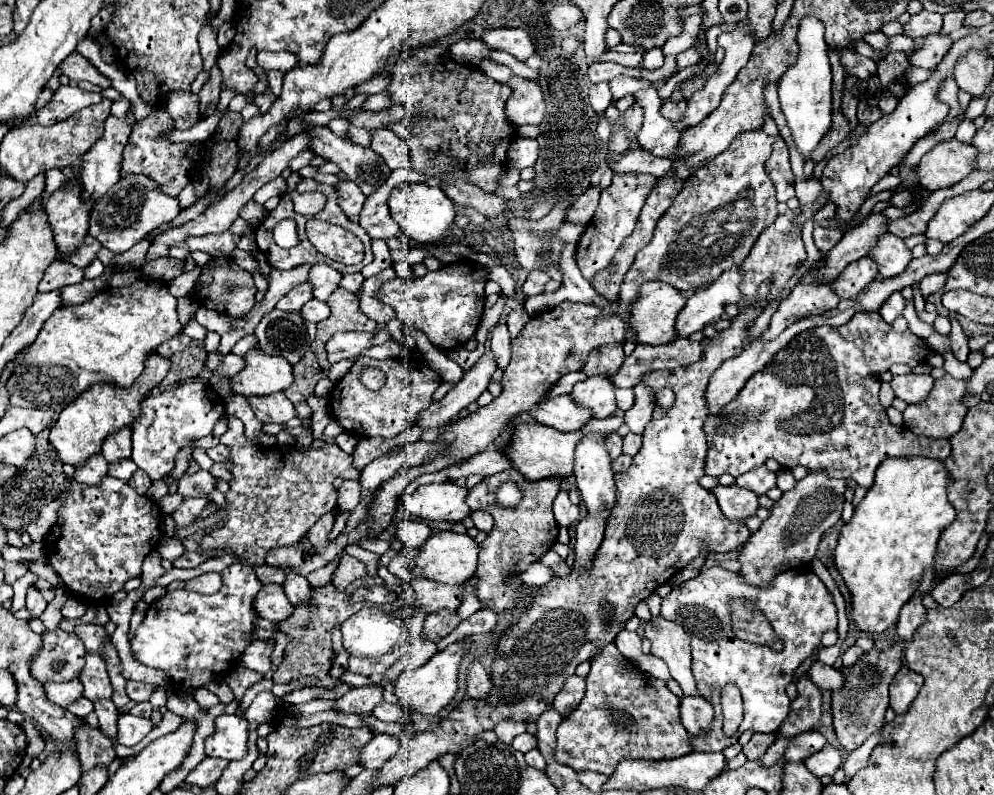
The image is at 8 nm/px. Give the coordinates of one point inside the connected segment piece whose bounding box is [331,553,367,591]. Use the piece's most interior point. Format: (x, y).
(350, 568)

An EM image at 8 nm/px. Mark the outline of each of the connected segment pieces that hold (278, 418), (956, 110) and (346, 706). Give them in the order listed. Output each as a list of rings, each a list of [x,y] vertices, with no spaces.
[[[281,393],[281,395],[269,395],[265,399],[249,399],[255,417],[265,425],[265,423],[281,423],[285,425],[289,419],[293,419],[295,407],[293,403],[289,403],[289,399]]]
[[[951,75],[951,79],[945,79],[945,85],[941,85],[941,91],[939,91],[939,99],[943,103],[949,103],[949,107],[951,107],[949,119],[945,119],[945,121],[953,121],[953,117],[957,117],[961,113],[961,107],[957,101],[957,91],[959,91],[959,87]]]
[[[369,685],[361,689],[351,689],[347,695],[337,699],[337,711],[371,713],[379,703],[383,703],[383,689],[379,685]]]

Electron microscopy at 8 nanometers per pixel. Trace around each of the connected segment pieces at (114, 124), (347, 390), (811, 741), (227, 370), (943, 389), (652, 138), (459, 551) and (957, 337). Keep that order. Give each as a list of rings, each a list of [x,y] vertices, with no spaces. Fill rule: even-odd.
[[[109,115],[109,119],[105,121],[103,137],[99,137],[83,157],[85,175],[81,177],[81,183],[85,201],[101,199],[121,179],[123,147],[129,139],[133,123],[133,115],[129,115],[129,119],[117,119]]]
[[[357,357],[349,373],[343,379],[339,379],[333,387],[333,393],[329,397],[331,413],[337,419],[337,423],[349,433],[361,437],[399,437],[417,421],[419,413],[431,405],[431,395],[439,385],[441,377],[425,363],[409,363],[403,359]],[[365,365],[373,365],[385,371],[387,381],[379,391],[369,391],[361,385],[359,371]]]
[[[807,731],[805,735],[797,735],[791,747],[785,751],[787,761],[805,761],[813,753],[821,751],[827,745],[827,739],[819,731]]]
[[[233,353],[225,355],[225,357],[223,357],[223,363],[221,363],[221,367],[219,367],[219,371],[221,371],[223,375],[229,375],[229,377],[237,375],[237,373],[243,371],[243,369],[245,369],[245,357],[239,357],[239,355],[233,355]]]
[[[943,375],[941,379],[935,379],[935,385],[929,393],[929,397],[921,403],[913,403],[907,405],[907,409],[903,411],[905,417],[905,427],[909,431],[913,431],[915,435],[923,435],[923,437],[947,437],[951,439],[963,425],[963,417],[967,413],[967,407],[963,403],[963,395],[967,391],[967,381],[965,379],[955,379],[951,375]]]
[[[647,87],[635,91],[633,97],[645,111],[643,127],[637,133],[639,145],[659,157],[683,159],[685,153],[679,147],[681,131],[677,131],[673,123],[661,115],[661,97],[657,95],[657,91],[653,87]]]
[[[453,531],[433,533],[427,539],[427,543],[421,547],[421,553],[409,561],[409,571],[413,575],[425,575],[425,577],[441,581],[441,583],[463,585],[475,575],[479,551],[481,551],[481,545],[469,535],[457,535]]]
[[[950,317],[951,333],[951,350],[953,355],[961,362],[966,362],[970,353],[969,339],[965,336],[961,324],[954,318]]]

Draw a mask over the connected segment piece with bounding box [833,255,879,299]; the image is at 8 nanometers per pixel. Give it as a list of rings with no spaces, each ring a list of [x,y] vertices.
[[[865,255],[859,261],[853,261],[833,283],[833,291],[837,291],[843,299],[853,299],[865,285],[869,285],[879,275],[879,265],[873,257]]]

